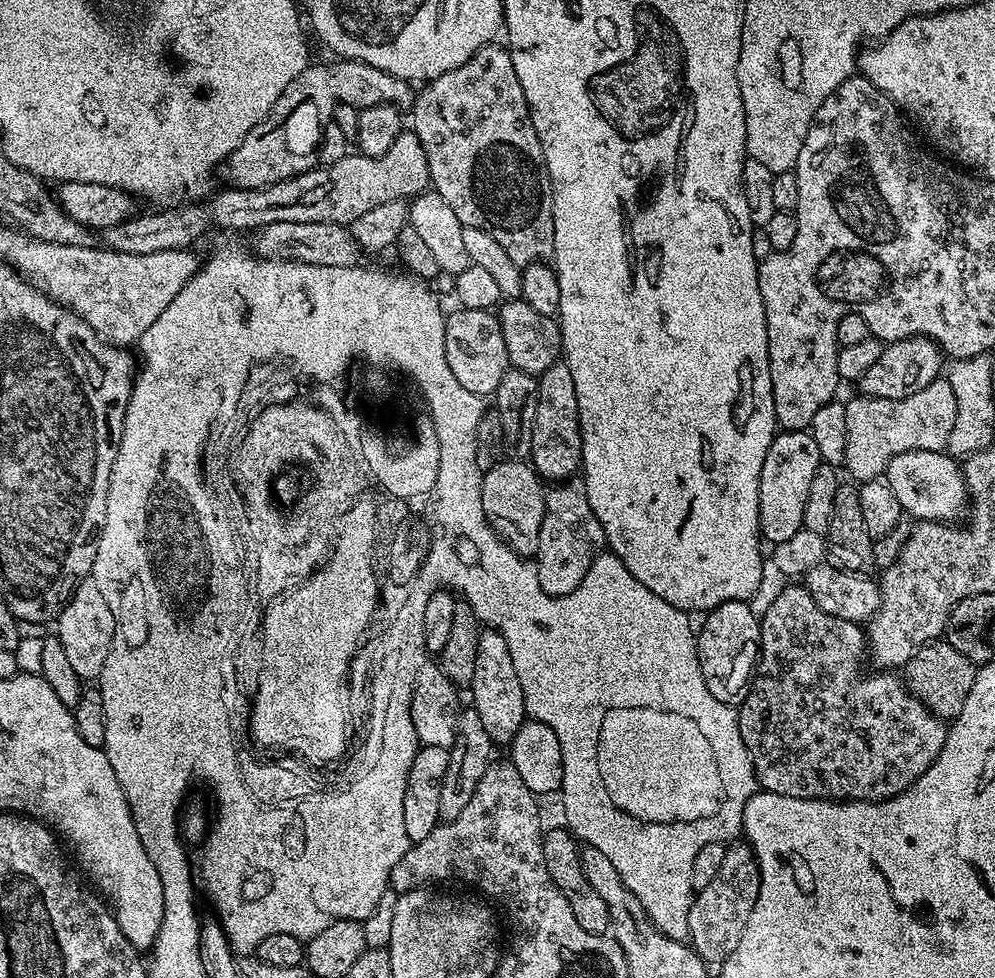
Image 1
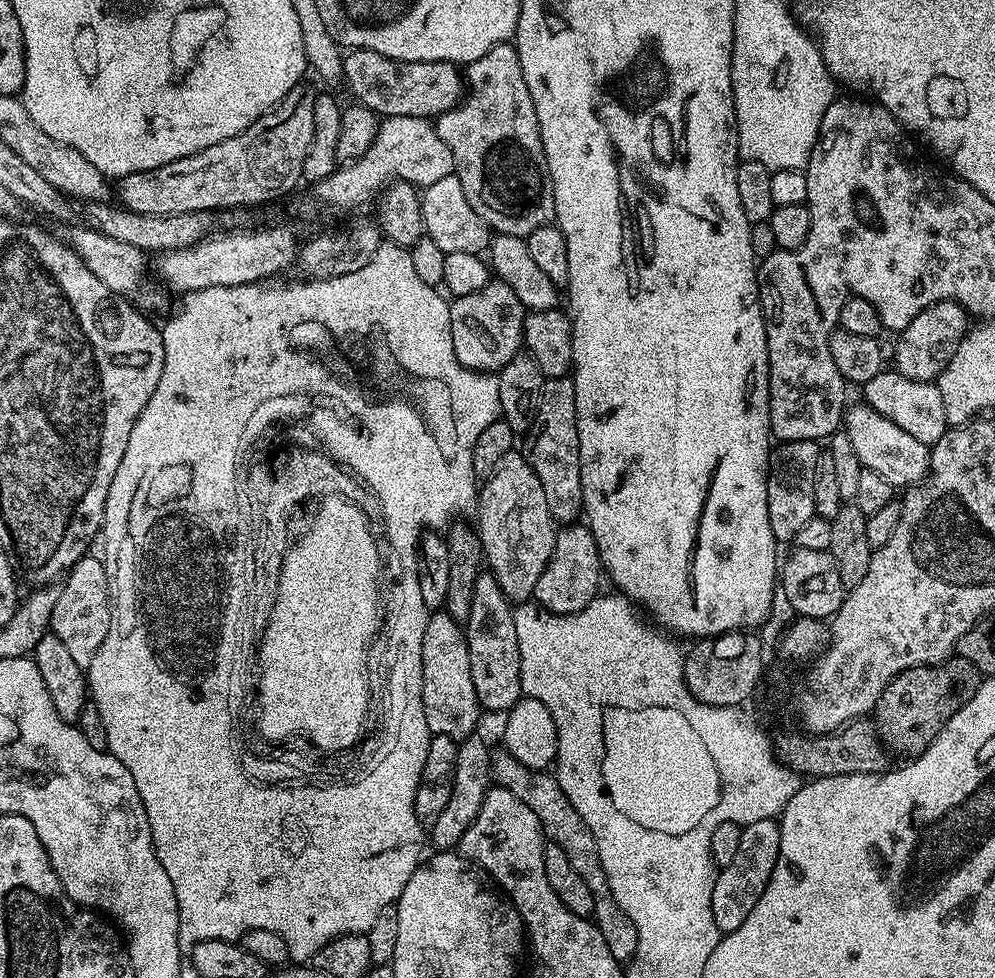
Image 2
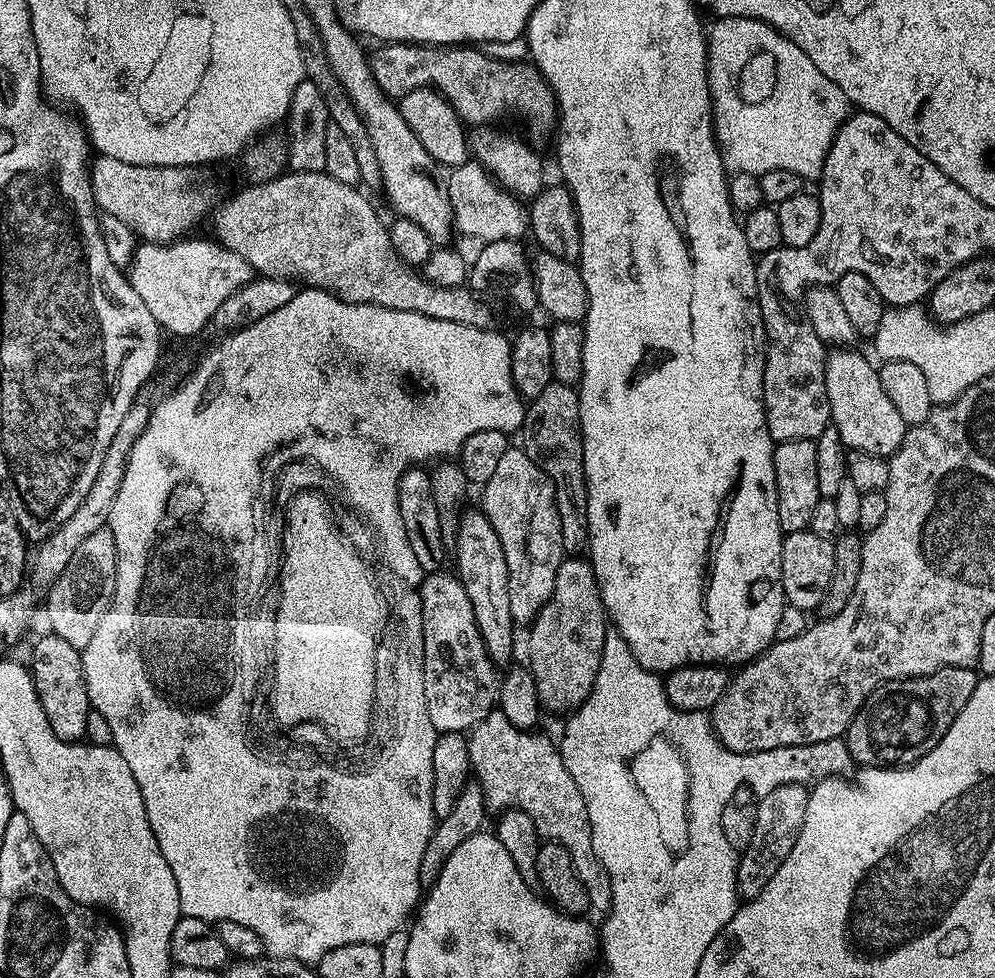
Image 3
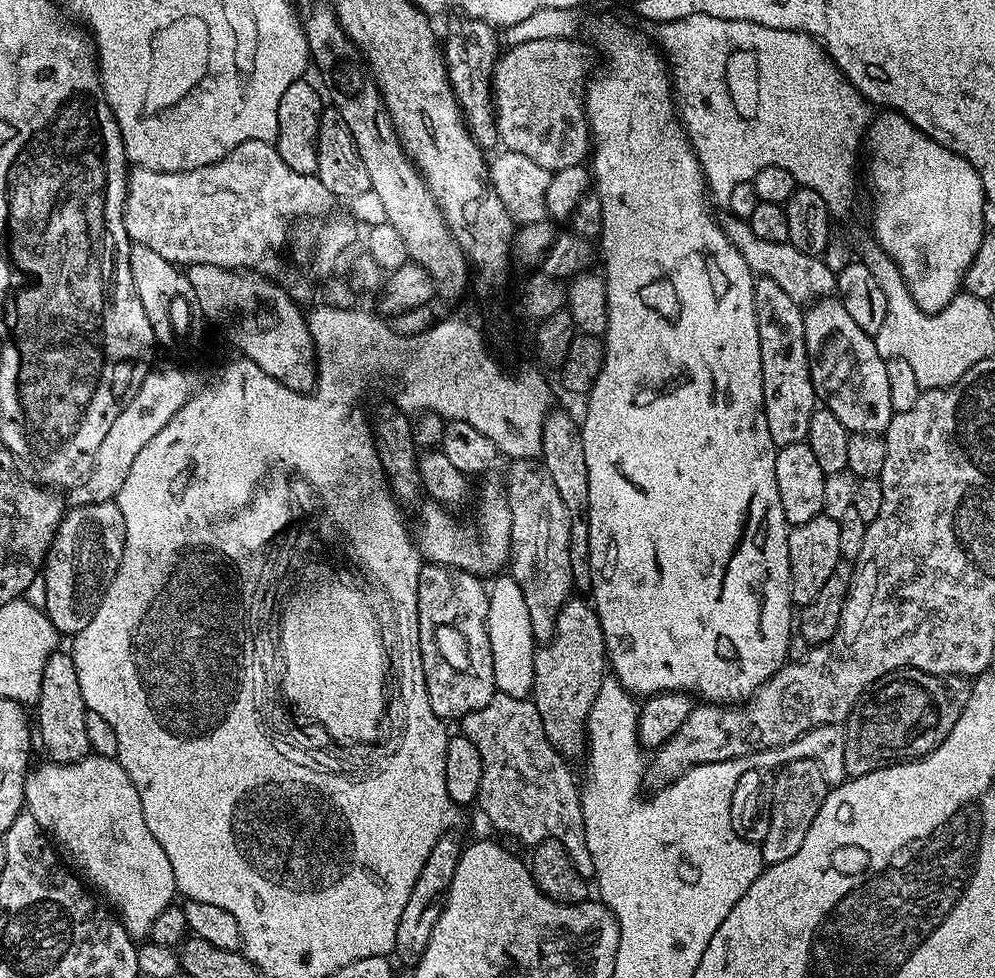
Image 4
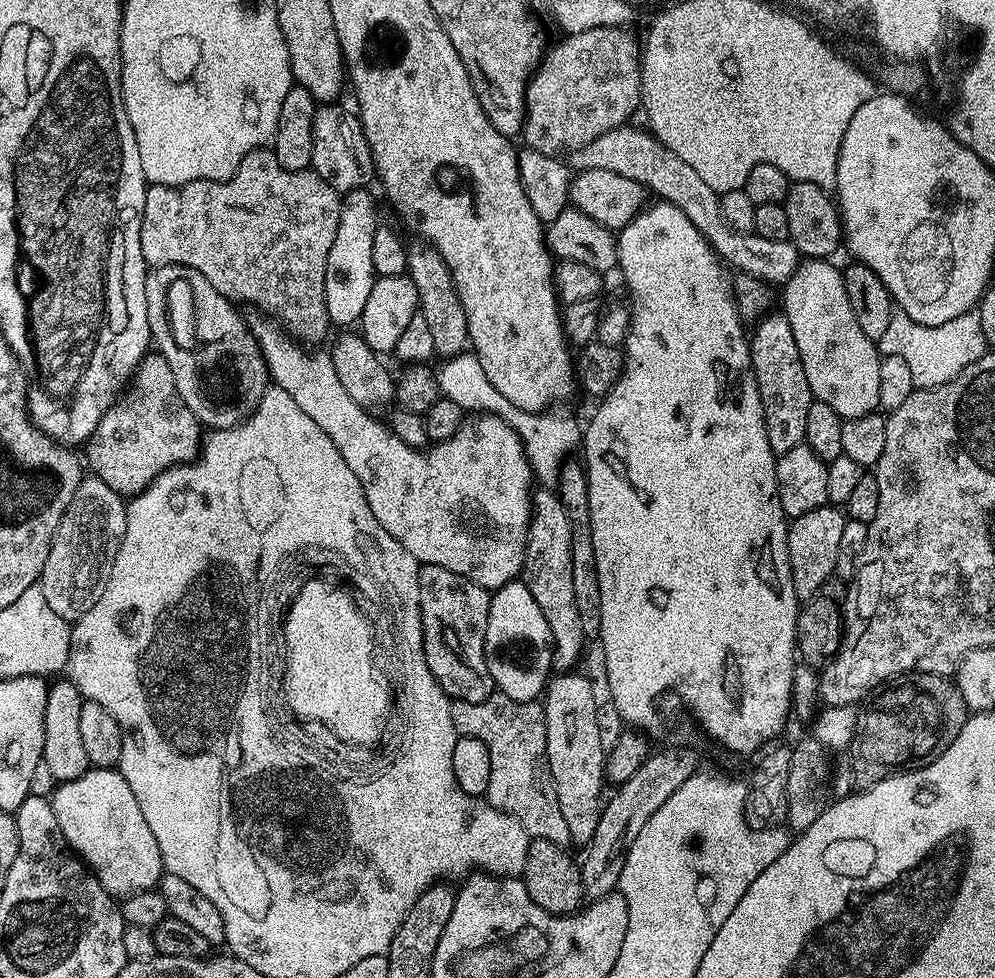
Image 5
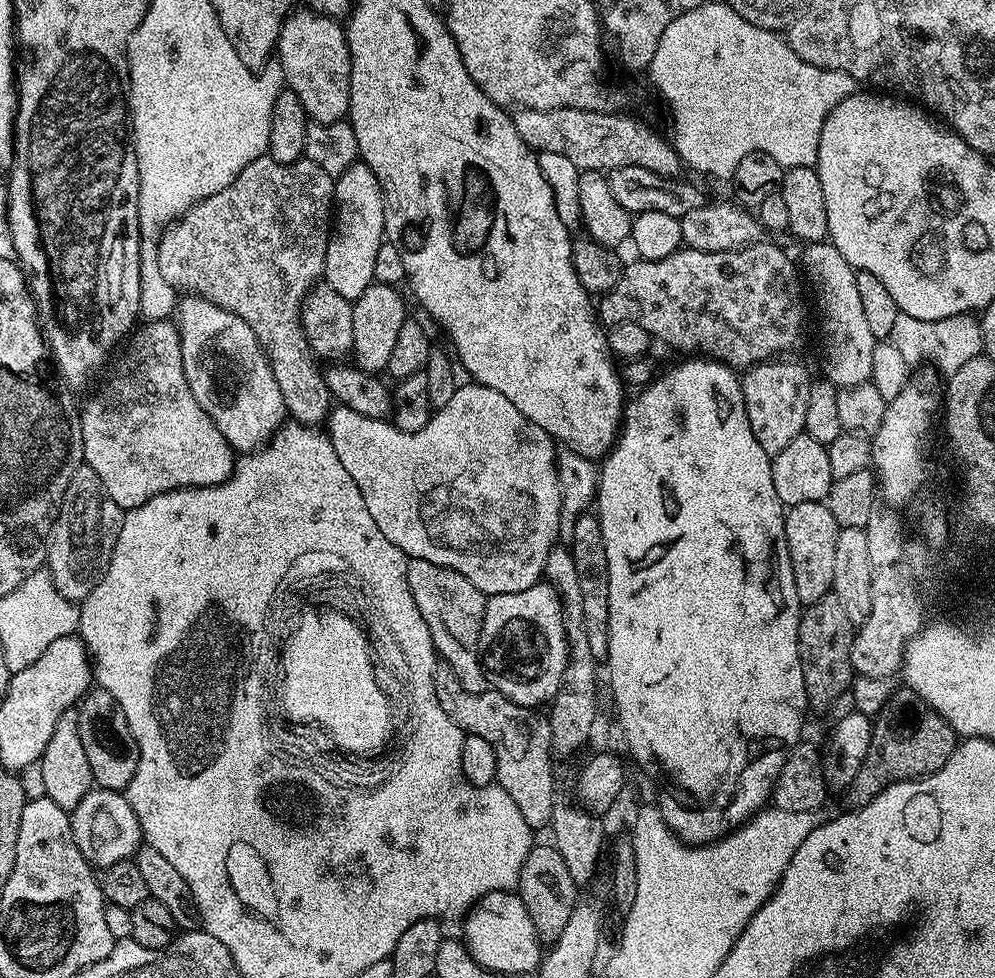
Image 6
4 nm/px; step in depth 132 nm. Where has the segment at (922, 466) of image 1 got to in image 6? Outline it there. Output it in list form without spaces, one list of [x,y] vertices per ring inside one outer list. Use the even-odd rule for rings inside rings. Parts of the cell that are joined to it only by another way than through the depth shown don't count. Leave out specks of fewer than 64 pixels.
[[[831,242],[808,244],[805,249],[802,272],[810,288],[812,283],[816,291],[816,308],[820,311],[821,320],[820,336],[824,339],[823,375],[837,389],[869,383],[877,341],[874,334],[870,334],[870,326],[862,314],[857,271],[850,266],[850,262],[846,262],[846,258],[842,258],[841,252]]]

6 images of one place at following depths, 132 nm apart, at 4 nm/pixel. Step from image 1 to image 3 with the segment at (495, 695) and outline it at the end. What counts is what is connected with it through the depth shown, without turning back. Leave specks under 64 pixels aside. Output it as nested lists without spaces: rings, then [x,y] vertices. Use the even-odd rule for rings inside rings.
[[[468,510],[460,517],[454,555],[454,572],[459,576],[466,595],[470,597],[470,606],[474,606],[474,622],[478,622],[478,634],[482,634],[486,654],[497,666],[511,665],[517,629],[510,614],[510,570],[506,570],[506,554],[502,554],[502,542],[498,542],[498,534],[494,534],[494,526],[490,526],[483,511]]]

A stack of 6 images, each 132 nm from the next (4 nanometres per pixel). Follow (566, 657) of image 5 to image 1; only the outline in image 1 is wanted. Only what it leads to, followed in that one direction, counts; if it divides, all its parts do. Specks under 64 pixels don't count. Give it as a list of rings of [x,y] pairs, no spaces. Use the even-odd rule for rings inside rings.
[[[504,458],[483,473],[482,510],[488,525],[497,532],[505,544],[525,558],[535,557],[544,517],[544,493],[541,477],[531,463],[520,458]]]

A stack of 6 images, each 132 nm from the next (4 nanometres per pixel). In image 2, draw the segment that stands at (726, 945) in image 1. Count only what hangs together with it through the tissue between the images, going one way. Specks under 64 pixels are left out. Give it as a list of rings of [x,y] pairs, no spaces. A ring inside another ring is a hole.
[[[775,819],[759,820],[743,825],[738,838],[738,854],[734,854],[734,862],[730,866],[719,869],[714,882],[712,895],[712,913],[714,922],[721,933],[733,932],[746,922],[750,910],[762,898],[762,890],[770,882],[770,874],[774,874],[774,866],[780,853],[780,826]]]

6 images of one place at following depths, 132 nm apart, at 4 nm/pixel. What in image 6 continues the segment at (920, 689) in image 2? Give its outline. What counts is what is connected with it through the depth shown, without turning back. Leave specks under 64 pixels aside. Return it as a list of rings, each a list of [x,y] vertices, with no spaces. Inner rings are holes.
[[[893,691],[883,710],[875,713],[872,720],[872,741],[869,750],[866,751],[865,758],[862,759],[862,764],[846,791],[847,807],[849,809],[866,807],[870,802],[874,802],[874,798],[878,798],[878,794],[882,794],[882,790],[886,790],[898,782],[921,780],[924,776],[942,770],[942,766],[946,766],[950,754],[956,748],[958,737],[956,731],[946,722],[946,718],[928,707],[928,703],[917,692],[903,691]]]

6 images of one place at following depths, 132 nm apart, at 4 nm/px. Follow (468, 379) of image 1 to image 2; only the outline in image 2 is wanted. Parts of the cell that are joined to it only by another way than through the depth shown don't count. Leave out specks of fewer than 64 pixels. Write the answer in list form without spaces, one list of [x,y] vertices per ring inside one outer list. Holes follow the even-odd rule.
[[[489,279],[482,290],[457,296],[448,305],[450,310],[450,338],[454,344],[456,361],[471,372],[499,373],[521,351],[524,342],[524,303],[506,286],[506,282]]]

